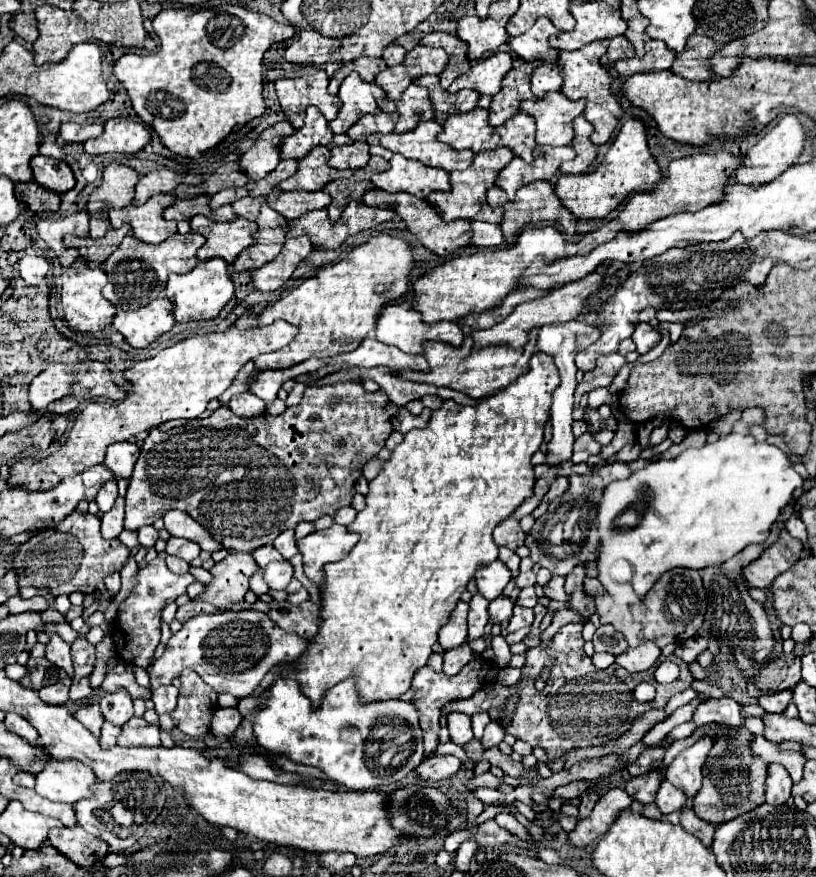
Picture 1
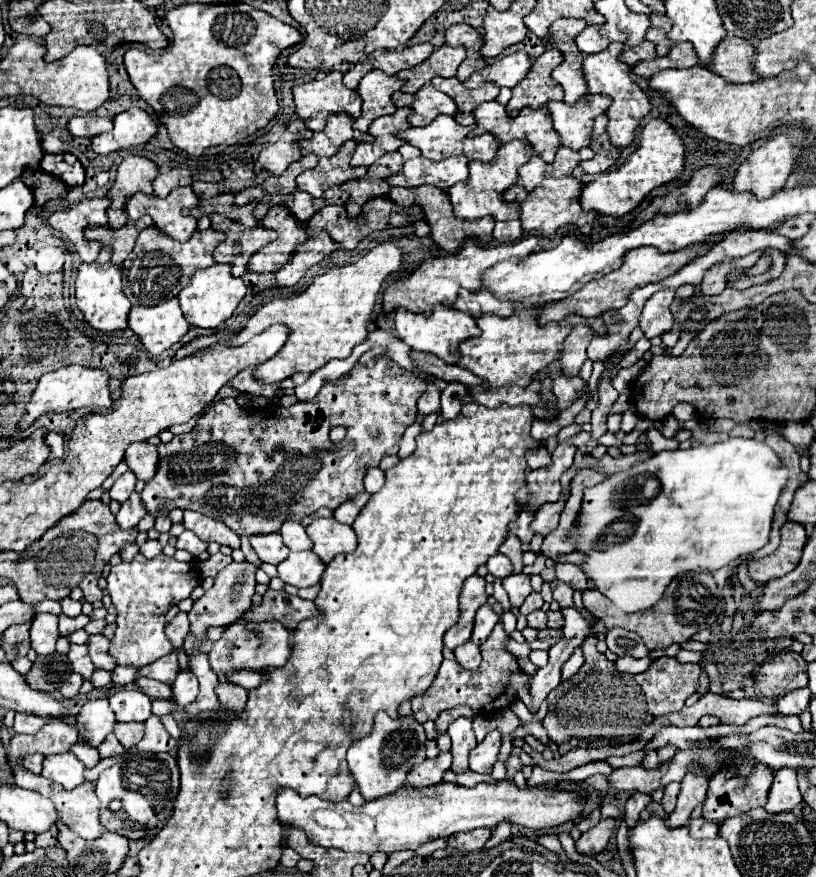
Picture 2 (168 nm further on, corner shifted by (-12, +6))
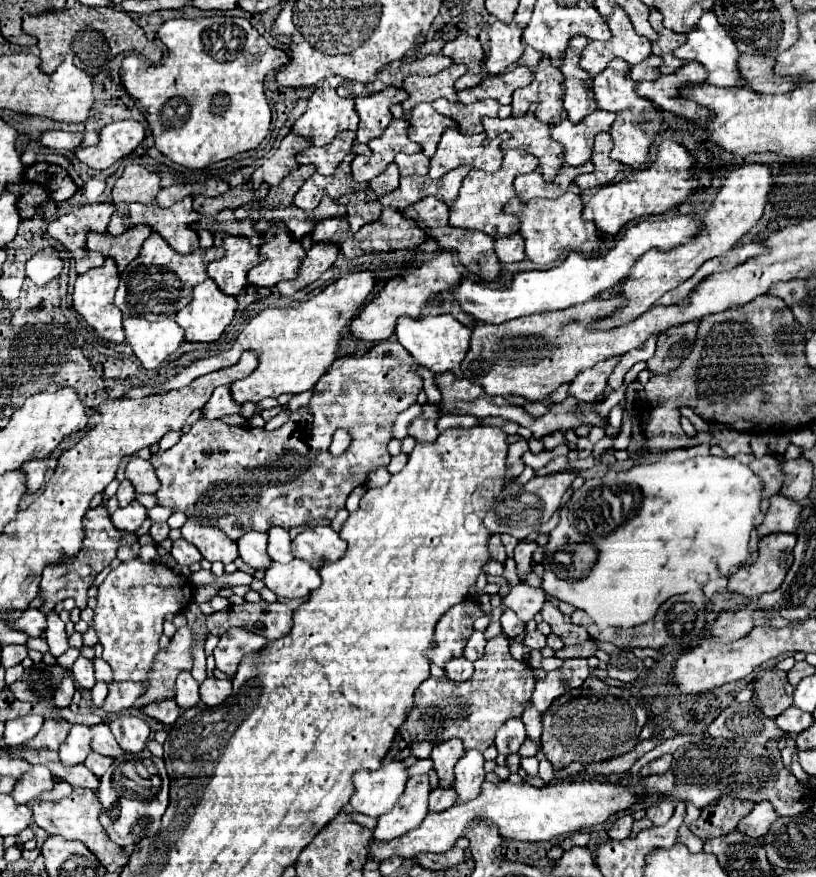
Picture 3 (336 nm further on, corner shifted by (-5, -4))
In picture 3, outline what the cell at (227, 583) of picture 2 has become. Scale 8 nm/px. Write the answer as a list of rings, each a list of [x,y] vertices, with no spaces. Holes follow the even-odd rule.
[[[190,626],[178,628],[170,644],[160,650],[154,658],[148,682],[146,682],[146,692],[134,702],[134,708],[144,708],[150,702],[160,702],[174,698],[174,682],[180,672],[192,670],[192,630]]]

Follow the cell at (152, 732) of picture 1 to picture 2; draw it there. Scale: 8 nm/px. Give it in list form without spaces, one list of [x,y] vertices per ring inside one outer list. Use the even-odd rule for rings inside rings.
[[[129,722],[129,724],[115,724],[115,730],[117,738],[121,740],[123,748],[131,748],[135,746],[143,734],[145,734],[145,724],[143,722]]]

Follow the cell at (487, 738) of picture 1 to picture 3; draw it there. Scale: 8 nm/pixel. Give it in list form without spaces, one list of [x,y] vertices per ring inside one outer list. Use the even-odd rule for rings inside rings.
[[[468,750],[458,764],[454,766],[454,784],[458,798],[456,802],[468,802],[478,796],[478,790],[484,782],[484,756],[478,750]]]

